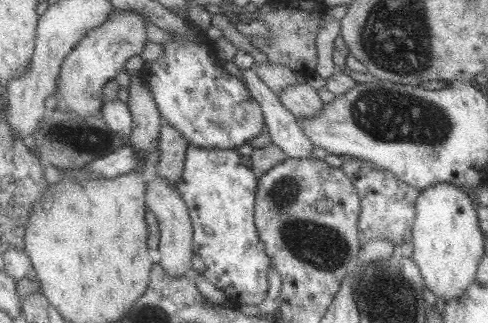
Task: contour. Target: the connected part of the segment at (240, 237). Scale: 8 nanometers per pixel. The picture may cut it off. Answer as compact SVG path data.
M188 146L181 176L175 187L187 207L187 214L192 224L192 250L201 257L205 269L197 276L203 276L217 289L228 296L237 306L257 305L267 292L267 272L273 263L264 250L263 242L258 238L254 225L254 195L258 174L241 163L241 157L235 149L201 149Z

